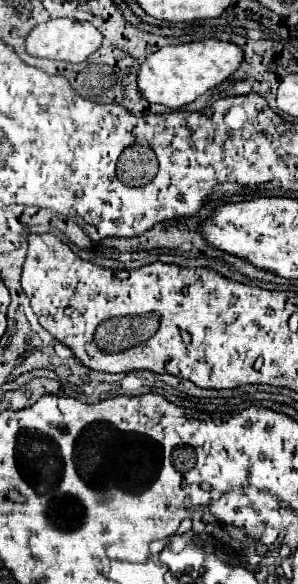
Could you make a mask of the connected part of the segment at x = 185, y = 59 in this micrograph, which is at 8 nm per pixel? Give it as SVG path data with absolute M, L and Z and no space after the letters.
M200 40L178 46L164 46L156 50L140 66L138 90L142 90L142 96L148 98L150 102L158 102L178 110L184 104L194 102L210 88L220 86L224 80L228 80L240 68L242 60L244 60L244 50L232 42L222 42L222 40Z

